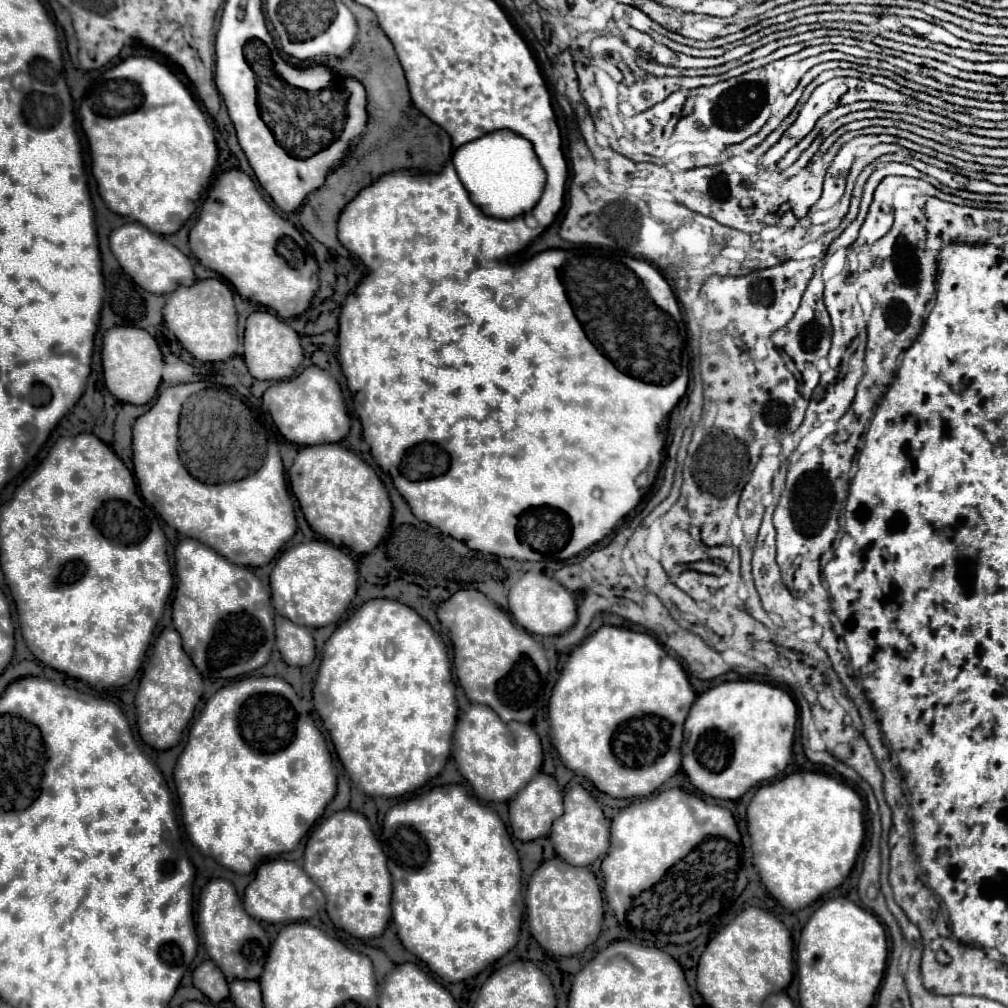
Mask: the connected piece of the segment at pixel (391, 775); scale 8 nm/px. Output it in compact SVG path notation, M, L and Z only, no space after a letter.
M372 599L326 641L314 683L314 707L352 783L370 797L400 797L428 783L444 767L458 713L454 691L446 647L432 627L402 603Z

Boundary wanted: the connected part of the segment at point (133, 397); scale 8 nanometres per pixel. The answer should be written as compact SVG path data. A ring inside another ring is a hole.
M120 325L108 329L102 339L102 367L104 383L118 401L146 405L160 385L164 361L159 344L148 331L132 325Z

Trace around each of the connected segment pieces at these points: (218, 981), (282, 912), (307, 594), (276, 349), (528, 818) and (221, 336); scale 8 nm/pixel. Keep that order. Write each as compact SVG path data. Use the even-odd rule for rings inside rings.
M210 959L202 961L194 969L192 983L194 983L196 989L200 989L214 1003L224 1001L228 997L228 983L226 983L222 971L218 969L218 965L214 961L210 961Z
M270 859L262 863L256 871L254 881L244 891L244 907L246 913L258 921L266 923L292 923L292 921L304 921L312 917L318 907L322 905L322 893L314 885L314 881L304 873L304 869L292 861L286 859ZM312 897L314 905L308 907L306 899Z
M312 539L290 547L290 551L284 551L276 561L270 573L272 605L282 617L288 617L292 623L312 629L326 627L330 623L336 623L348 609L350 601L356 595L356 581L356 565L346 551L334 547L328 541Z
M254 311L246 319L246 333L244 333L244 361L250 369L250 375L254 379L288 379L296 373L296 369L302 363L302 345L298 333L288 327L278 315L270 311Z
M538 773L518 795L510 801L510 829L520 841L534 841L550 833L552 821L562 815L562 793L552 775Z
M220 279L196 281L192 287L178 287L178 291L172 291L166 297L164 323L178 337L182 347L202 363L226 361L236 355L236 347L237 356L242 355L242 340L236 335L234 297Z

